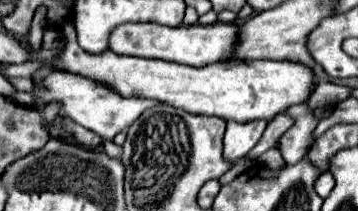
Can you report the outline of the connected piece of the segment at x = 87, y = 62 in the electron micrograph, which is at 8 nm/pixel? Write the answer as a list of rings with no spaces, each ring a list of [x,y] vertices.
[[[66,24],[62,27],[62,32],[67,43],[60,55],[54,57],[54,69],[98,81],[122,97],[156,99],[160,103],[184,109],[192,115],[216,115],[226,121],[232,119],[238,123],[254,119],[270,121],[278,113],[284,113],[290,105],[304,103],[310,95],[310,85],[314,79],[310,67],[294,61],[222,61],[204,67],[190,67],[158,59],[124,57],[112,51],[86,53],[78,45],[73,24]]]

